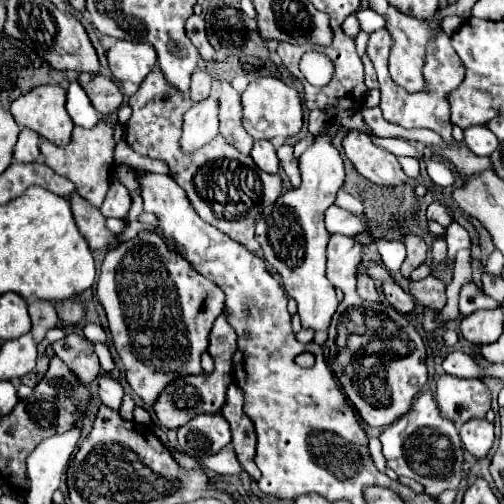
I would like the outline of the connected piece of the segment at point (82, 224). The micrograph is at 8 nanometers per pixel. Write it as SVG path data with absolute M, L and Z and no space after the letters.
M72 194L70 202L72 202L72 214L78 224L78 230L88 240L90 250L100 250L118 242L118 236L106 228L106 218L96 206L88 204L88 200L84 200L78 194Z

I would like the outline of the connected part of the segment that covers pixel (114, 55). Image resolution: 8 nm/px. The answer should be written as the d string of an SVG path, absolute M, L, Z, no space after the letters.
M116 40L116 44L108 50L108 64L116 80L130 80L134 84L140 84L154 68L156 52L146 42Z

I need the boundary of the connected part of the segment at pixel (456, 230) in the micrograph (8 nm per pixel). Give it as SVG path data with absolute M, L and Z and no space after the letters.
M454 222L454 224L448 228L446 240L448 240L448 262L446 262L446 264L452 264L452 262L454 262L458 250L470 248L470 246L472 246L470 234L468 234L458 222Z

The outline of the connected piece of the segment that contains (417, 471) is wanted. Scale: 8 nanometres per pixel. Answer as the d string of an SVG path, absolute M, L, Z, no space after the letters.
M432 392L420 394L410 412L382 432L380 442L386 466L392 468L398 476L406 476L420 482L432 498L440 496L444 490L458 488L460 480L464 478L464 452L458 430L452 422L440 416Z

